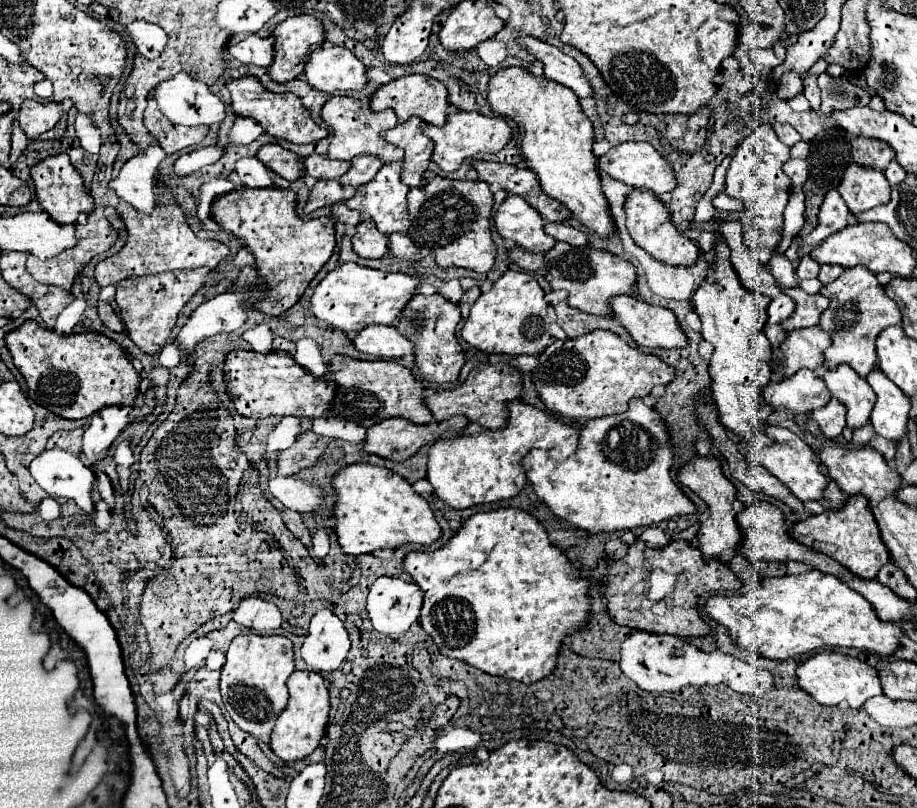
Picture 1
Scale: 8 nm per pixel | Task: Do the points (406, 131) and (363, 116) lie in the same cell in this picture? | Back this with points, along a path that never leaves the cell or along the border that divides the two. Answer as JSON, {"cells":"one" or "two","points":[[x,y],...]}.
{"cells":"two","points":[[399,122],[395,128],[384,131],[381,136],[387,142],[400,146],[404,150],[404,158],[402,160]]}

